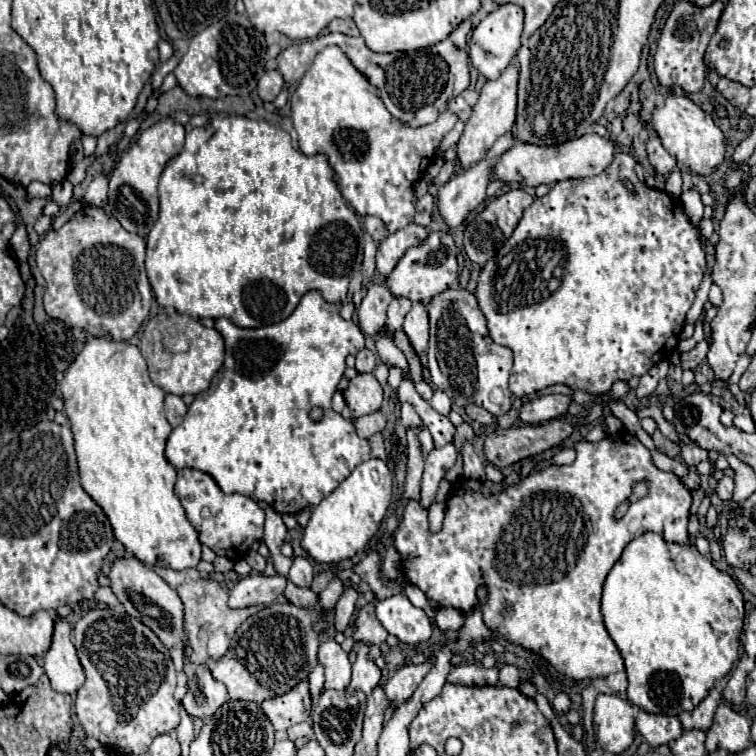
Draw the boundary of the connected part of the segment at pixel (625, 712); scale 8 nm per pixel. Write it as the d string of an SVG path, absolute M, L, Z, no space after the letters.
M598 695L594 705L594 731L604 751L622 753L634 741L632 705L618 695Z

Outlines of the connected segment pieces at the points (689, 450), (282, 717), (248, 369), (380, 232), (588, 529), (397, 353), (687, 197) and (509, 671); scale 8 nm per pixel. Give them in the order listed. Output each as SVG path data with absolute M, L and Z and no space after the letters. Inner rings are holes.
M680 443L680 447L682 447L682 459L690 469L694 469L700 461L710 461L708 451L702 449L702 447L688 447L688 445L682 445L682 443Z
M300 683L288 691L288 695L280 695L276 699L268 699L262 703L262 711L270 719L276 731L286 731L296 723L308 721L310 717L310 693L308 683Z
M308 291L308 293L300 299L296 311L294 311L288 319L284 319L284 321L280 321L280 323L266 325L266 327L258 327L258 329L242 329L242 327L236 327L236 325L234 325L232 321L228 321L228 319L218 319L218 321L216 321L216 329L222 333L222 337L224 337L224 341L226 341L226 359L224 359L224 365L220 367L220 371L218 371L216 377L212 379L212 385L210 385L204 393L196 395L194 403L188 407L188 413L186 413L186 417L184 417L184 421L170 433L168 443L166 443L166 459L168 459L176 469L186 469L186 467L200 469L200 471L212 475L212 477L216 479L218 487L220 487L224 493L240 493L240 495L246 495L246 497L250 497L250 499L254 499L254 501L266 501L268 505L272 505L272 507L274 507L278 513L282 513L282 515L284 515L284 513L298 513L298 511L302 511L302 509L306 509L306 507L308 507L308 509L316 507L326 495L330 495L330 493L354 471L354 467L356 467L360 461L364 461L364 459L368 457L368 451L370 451L368 441L366 441L366 439L360 439L360 437L356 435L354 423L352 423L352 421L346 421L342 415L338 415L338 413L332 411L332 395L334 395L334 391L336 391L338 381L340 381L342 375L344 375L346 357L348 357L348 355L356 355L358 351L364 349L364 335L362 335L362 331L358 329L358 325L356 325L354 321L342 319L338 305L328 303L318 291ZM256 345L266 345L266 347L278 347L278 345L280 345L282 349L270 349L272 353L268 353L268 357L264 357L264 355L258 355L258 353L252 351L252 347L256 347ZM312 407L322 407L322 409L324 409L324 419L322 419L320 423L314 423L314 421L308 417L308 411L310 411Z
M366 217L364 223L366 223L366 229L368 229L368 233L372 235L374 241L382 241L388 235L386 225L384 225L384 221L380 217Z
M626 429L608 435L598 443L580 441L576 443L576 451L578 455L572 465L546 467L544 471L528 475L518 485L492 495L484 495L482 483L476 479L460 477L456 487L452 487L450 499L446 501L440 531L430 529L426 507L422 507L418 501L408 501L402 513L402 523L394 535L394 547L400 555L404 579L424 591L424 595L440 609L452 607L462 613L470 613L480 603L478 587L486 585L488 597L480 609L484 623L492 631L502 635L512 645L542 655L566 677L586 681L624 671L622 655L610 639L600 613L602 585L610 569L620 559L624 547L644 531L656 531L666 541L680 545L690 543L686 527L692 493L674 473L656 469L650 461L650 451ZM640 479L648 479L648 495L636 503L630 503L628 513L620 521L614 521L614 509L630 497L632 485Z
M378 335L378 339L376 339L376 351L378 351L378 355L380 355L380 359L382 359L384 363L398 365L402 371L408 369L408 363L406 363L404 353L394 345L392 339Z
M690 189L688 193L682 193L680 199L684 205L684 213L688 215L688 219L696 227L696 231L700 231L700 219L702 219L702 209L704 209L704 205L700 201L700 193L696 189Z
M504 665L504 667L500 669L498 687L518 687L518 685L520 685L518 667L514 667L514 665Z

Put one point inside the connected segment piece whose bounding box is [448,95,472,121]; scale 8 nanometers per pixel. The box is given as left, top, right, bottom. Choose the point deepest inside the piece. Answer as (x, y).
(459, 106)

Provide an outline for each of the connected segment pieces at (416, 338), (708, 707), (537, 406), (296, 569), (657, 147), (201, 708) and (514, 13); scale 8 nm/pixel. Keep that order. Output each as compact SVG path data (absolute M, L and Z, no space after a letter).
M424 303L412 305L404 319L404 331L418 355L428 349L428 309Z
M710 689L710 693L700 701L700 705L694 711L684 711L679 715L680 722L682 720L683 729L702 729L702 731L706 731L712 725L714 711L720 705L720 701L722 701L720 691Z
M544 395L540 399L524 401L524 405L520 407L520 421L528 425L538 425L558 417L566 417L570 403L570 395Z
M294 557L294 565L290 569L290 581L298 587L310 589L314 579L314 567L306 557Z
M650 139L646 143L646 151L648 151L648 159L650 159L650 165L654 167L656 173L660 175L668 175L676 169L676 159L662 147L660 139Z
M186 665L184 671L188 675L188 687L190 687L182 699L184 709L188 711L188 715L204 723L212 721L216 711L224 703L228 703L228 693L224 691L224 687L220 687L220 683L212 679L206 667Z
M500 5L496 11L486 15L478 27L472 31L470 39L470 61L478 73L482 73L486 79L498 79L500 73L510 65L514 59L516 51L520 49L520 35L522 35L522 25L524 25L524 9L520 5Z

